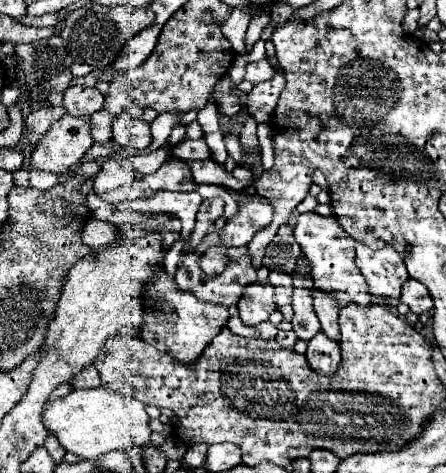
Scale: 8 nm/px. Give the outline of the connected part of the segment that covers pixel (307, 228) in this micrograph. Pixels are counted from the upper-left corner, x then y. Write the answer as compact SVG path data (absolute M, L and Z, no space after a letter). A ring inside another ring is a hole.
M309 212L309 214L301 214L297 218L295 240L301 246L303 254L309 258L311 278L313 278L315 288L321 288L323 292L325 290L339 292L339 286L343 286L343 288L347 288L347 292L367 292L367 284L355 264L357 242L354 239L351 240L351 238L347 240L347 237L348 235L345 233L345 230L337 224L335 216L323 218L319 214Z

